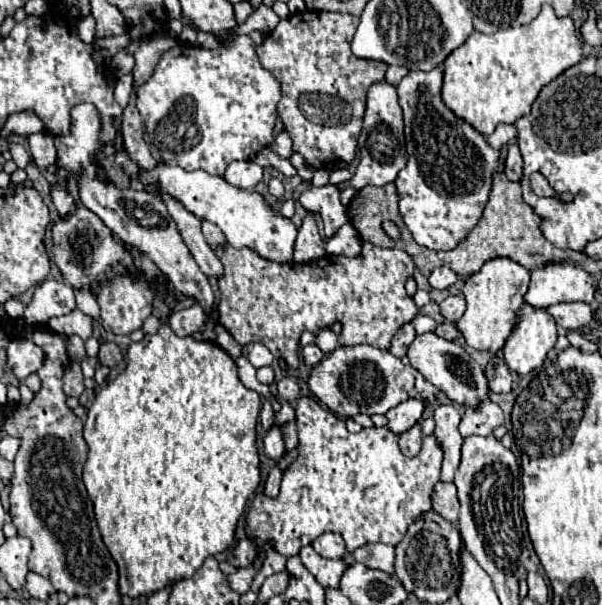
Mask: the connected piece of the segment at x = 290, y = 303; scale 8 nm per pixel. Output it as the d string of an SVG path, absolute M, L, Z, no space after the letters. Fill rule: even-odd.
M202 221L202 233L224 265L224 275L218 279L220 285L220 323L228 333L240 343L248 345L252 341L264 343L276 359L284 359L290 369L298 369L298 341L302 331L324 331L336 321L342 323L340 345L360 345L368 343L378 349L390 349L390 341L396 331L414 319L412 315L412 297L408 297L404 285L406 279L414 273L412 257L402 249L384 249L364 243L364 253L360 257L348 259L344 255L326 255L314 263L272 263L262 259L252 249L234 249L226 243L224 233L210 221Z

